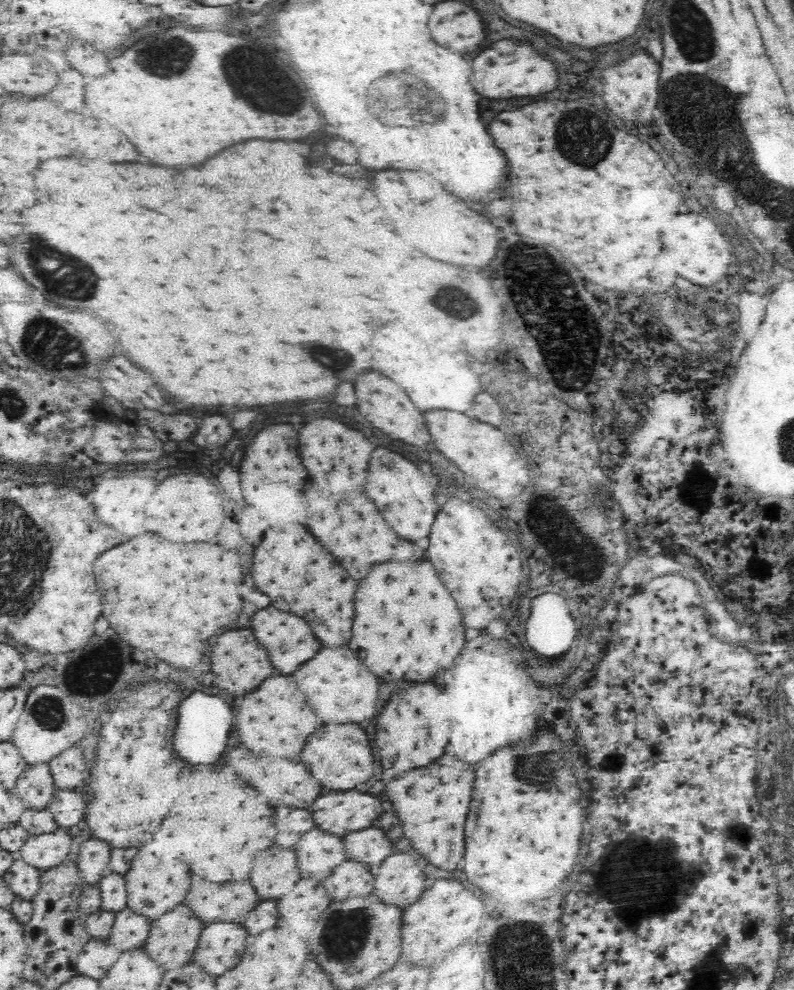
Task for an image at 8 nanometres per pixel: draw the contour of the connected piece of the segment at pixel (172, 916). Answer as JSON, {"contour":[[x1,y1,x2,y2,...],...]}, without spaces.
{"contour":[[178,906,172,912,167,912,157,919,150,921,150,930,145,945,142,947,152,960,159,964,164,971,180,968,193,960,196,947,198,946,199,936,204,927,204,923,188,906]]}

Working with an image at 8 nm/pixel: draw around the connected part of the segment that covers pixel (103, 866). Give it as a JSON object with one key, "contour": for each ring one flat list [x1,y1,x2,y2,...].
{"contour":[[88,836,77,843,74,860,80,878,89,884,97,884,109,872,111,848,105,842]]}

